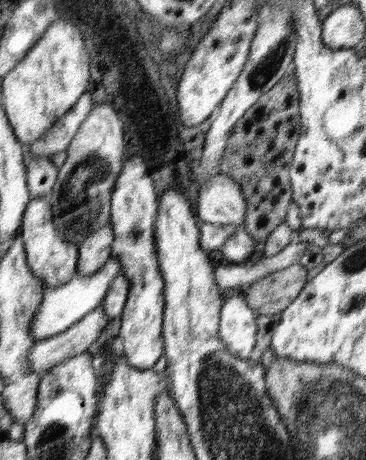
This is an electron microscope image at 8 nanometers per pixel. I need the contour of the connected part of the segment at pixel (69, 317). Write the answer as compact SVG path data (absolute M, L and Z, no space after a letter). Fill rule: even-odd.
M109 258L107 263L103 265L101 270L93 276L85 277L76 274L71 281L57 288L43 289L43 299L39 303L39 310L33 317L30 332L36 341L47 339L48 337L60 334L62 331L68 330L77 321L80 321L91 311L102 305L104 295L109 291L113 279L117 275L121 275L121 264L117 258Z

